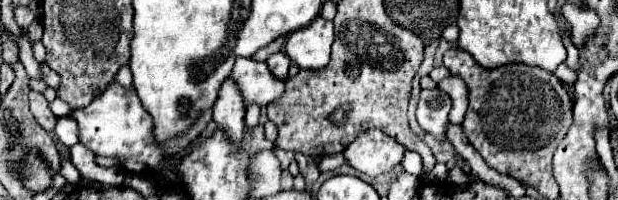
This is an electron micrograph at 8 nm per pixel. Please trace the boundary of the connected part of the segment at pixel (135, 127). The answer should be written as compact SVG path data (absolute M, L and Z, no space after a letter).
M109 84L103 94L99 94L89 106L73 110L73 118L79 124L79 140L95 156L119 158L123 168L129 172L157 172L163 170L163 152L151 140L151 116L147 116L141 100L135 96L135 90L121 88L119 84Z

